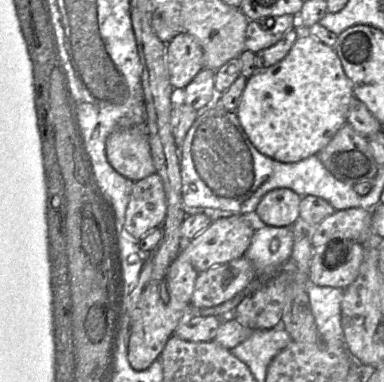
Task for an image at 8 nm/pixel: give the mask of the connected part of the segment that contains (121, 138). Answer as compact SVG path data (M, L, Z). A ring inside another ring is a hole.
M120 126L106 140L106 158L123 177L137 182L156 174L144 126Z

